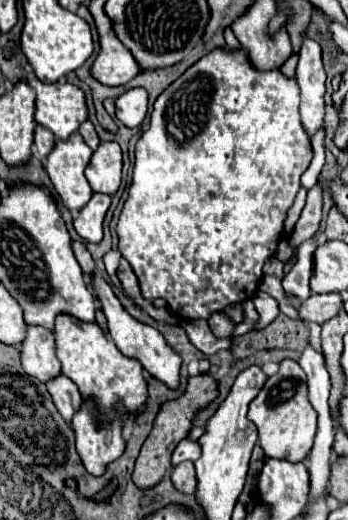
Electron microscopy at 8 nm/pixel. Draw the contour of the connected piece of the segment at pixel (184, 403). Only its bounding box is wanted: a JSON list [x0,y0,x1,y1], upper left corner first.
[134,374,218,488]

